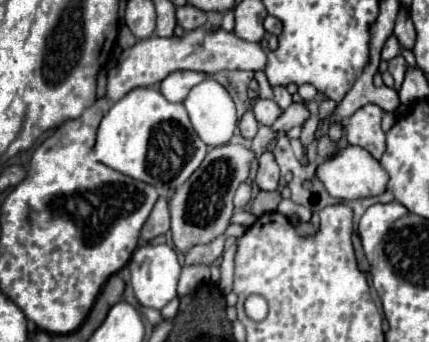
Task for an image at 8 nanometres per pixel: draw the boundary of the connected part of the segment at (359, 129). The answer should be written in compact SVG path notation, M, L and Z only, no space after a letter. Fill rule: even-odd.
M369 103L361 109L357 109L347 121L345 121L345 131L347 131L347 141L351 145L367 149L375 159L381 157L385 151L385 133L389 131L395 123L393 113L385 113L383 109ZM381 119L383 119L383 129L381 129Z

